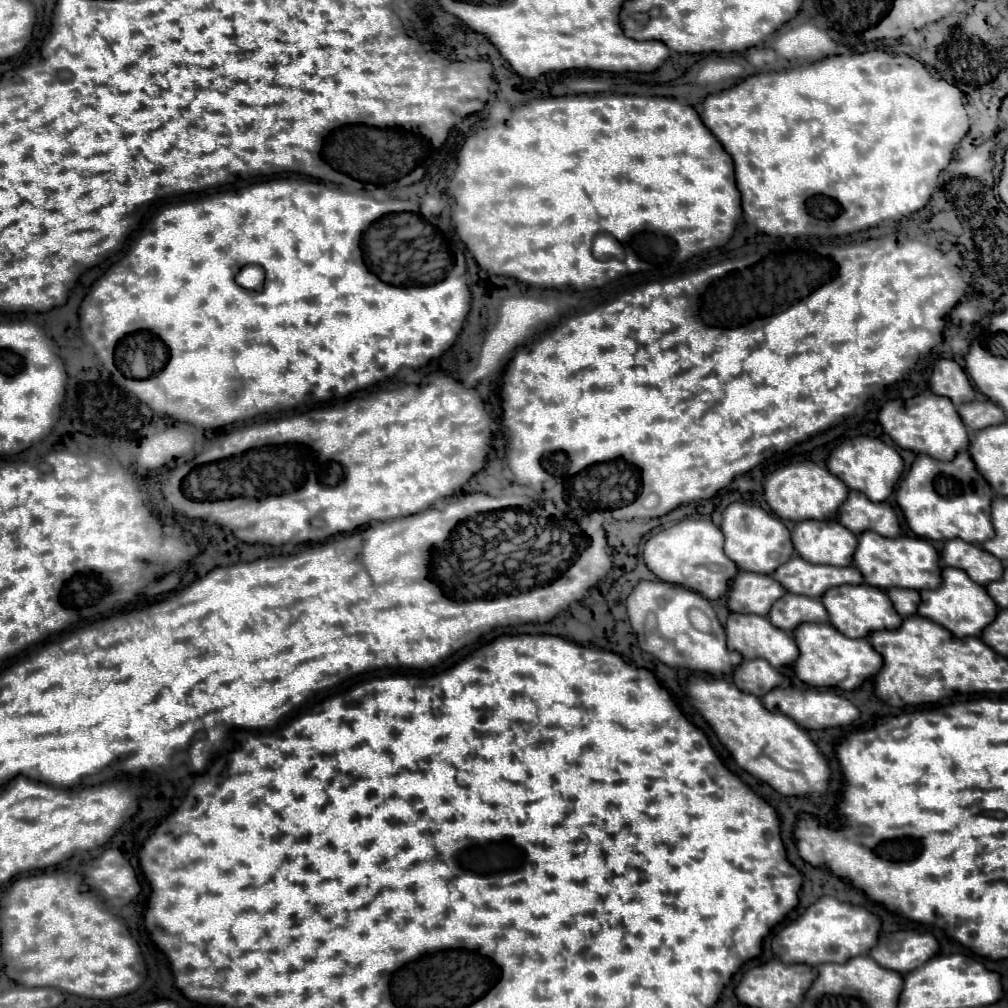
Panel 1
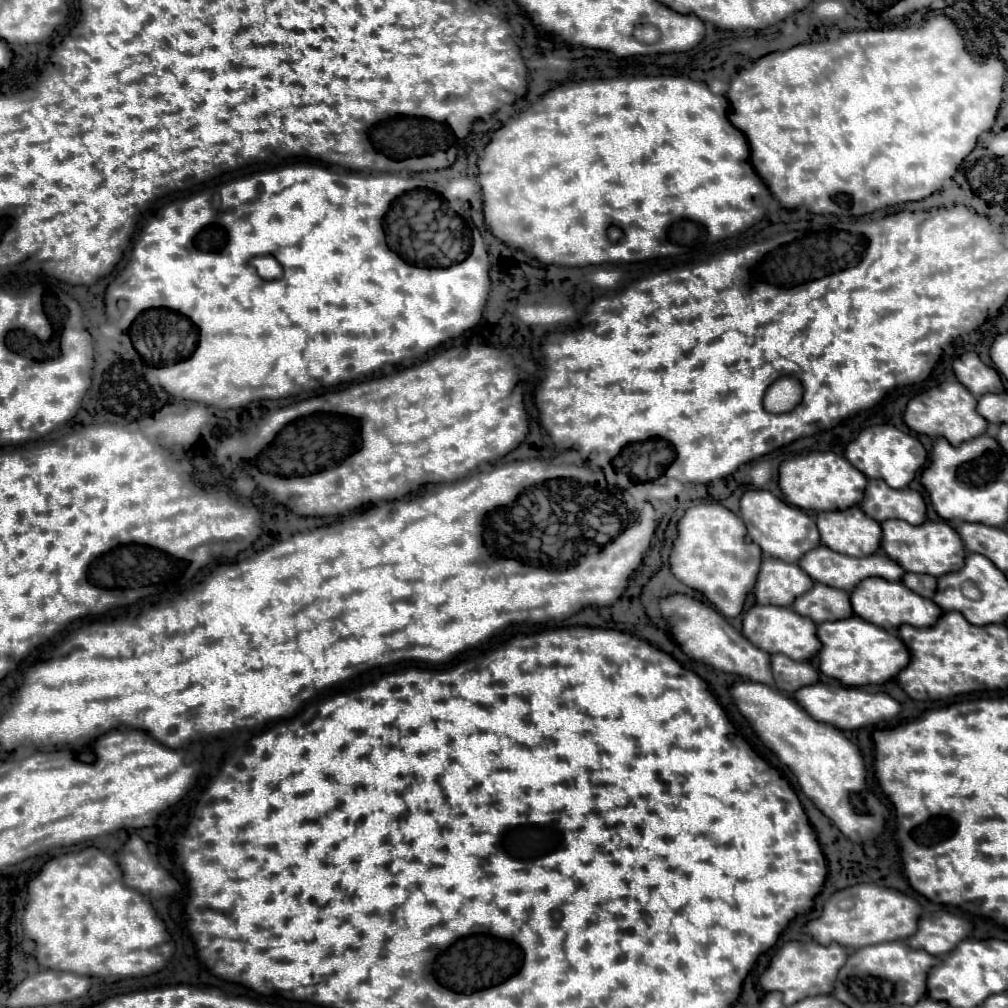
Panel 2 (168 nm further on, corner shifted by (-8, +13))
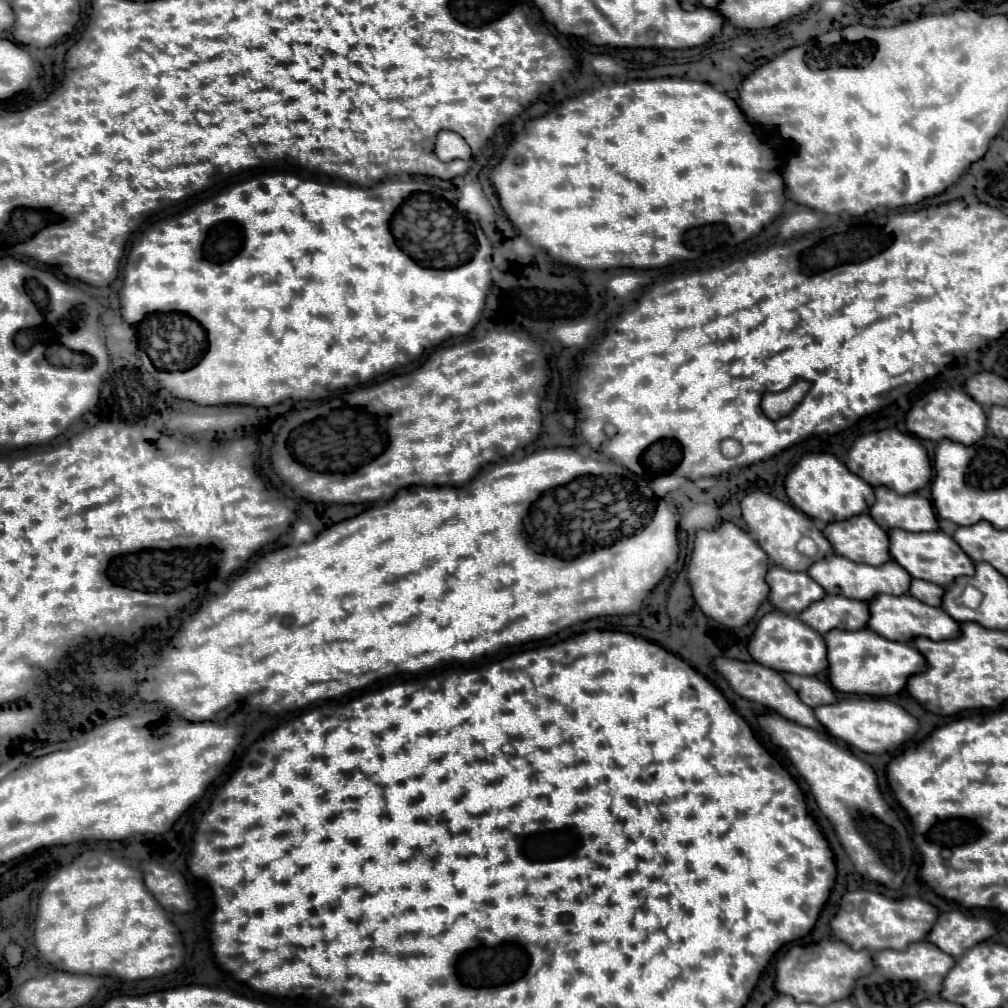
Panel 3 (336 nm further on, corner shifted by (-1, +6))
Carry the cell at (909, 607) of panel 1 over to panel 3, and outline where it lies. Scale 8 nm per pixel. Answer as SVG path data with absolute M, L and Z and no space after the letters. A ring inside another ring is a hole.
M912 580L910 584L910 594L930 606L940 606L942 604L942 596L944 596L944 588L926 580Z

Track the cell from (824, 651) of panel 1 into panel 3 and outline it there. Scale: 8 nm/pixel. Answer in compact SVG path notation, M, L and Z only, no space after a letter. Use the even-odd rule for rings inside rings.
M870 628L856 632L832 630L824 636L824 640L828 646L830 682L840 692L878 696L878 698L896 696L906 688L906 678L910 678L910 674L926 670L926 662L922 662L922 654L918 654L914 646L906 642L886 640L884 636L880 636Z

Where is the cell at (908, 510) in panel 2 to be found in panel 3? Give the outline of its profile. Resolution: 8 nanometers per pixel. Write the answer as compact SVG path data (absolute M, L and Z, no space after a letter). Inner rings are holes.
M886 486L876 488L876 502L870 508L870 516L884 530L902 528L910 532L924 532L938 528L938 518L928 498L922 498L920 494L900 496Z

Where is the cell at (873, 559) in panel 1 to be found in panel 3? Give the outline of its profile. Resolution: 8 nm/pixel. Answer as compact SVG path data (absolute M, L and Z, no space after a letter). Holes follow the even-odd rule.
M890 530L890 554L892 558L910 572L912 578L922 578L934 582L942 588L948 588L958 576L972 576L974 562L968 554L954 542L952 536L944 534L942 530L936 532L906 532L906 530Z

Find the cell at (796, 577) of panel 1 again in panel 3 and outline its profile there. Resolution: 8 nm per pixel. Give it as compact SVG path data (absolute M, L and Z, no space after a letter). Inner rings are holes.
M834 552L814 562L808 574L826 590L826 594L842 594L846 598L856 598L856 600L866 600L866 602L874 598L874 594L894 594L894 596L908 594L910 582L912 582L910 574L906 574L906 570L902 570L902 566L898 566L898 562L894 560L882 566L868 566L868 564L856 564Z

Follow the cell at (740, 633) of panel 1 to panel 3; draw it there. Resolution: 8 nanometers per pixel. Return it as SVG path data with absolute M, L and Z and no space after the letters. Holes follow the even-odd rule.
M770 612L762 616L750 638L748 650L756 662L782 674L788 672L800 676L816 676L826 670L826 642L822 634L818 634L816 630L806 626L798 616L792 614Z

